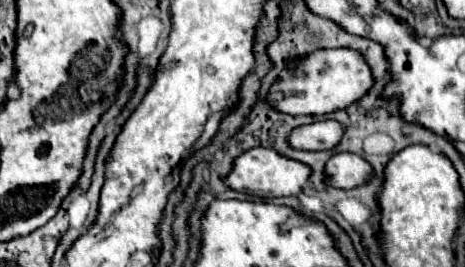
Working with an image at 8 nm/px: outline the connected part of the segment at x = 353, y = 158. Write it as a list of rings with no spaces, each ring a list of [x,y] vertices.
[[[335,153],[327,161],[327,177],[331,187],[339,189],[355,189],[371,179],[371,163],[367,163],[361,155],[355,153]]]

